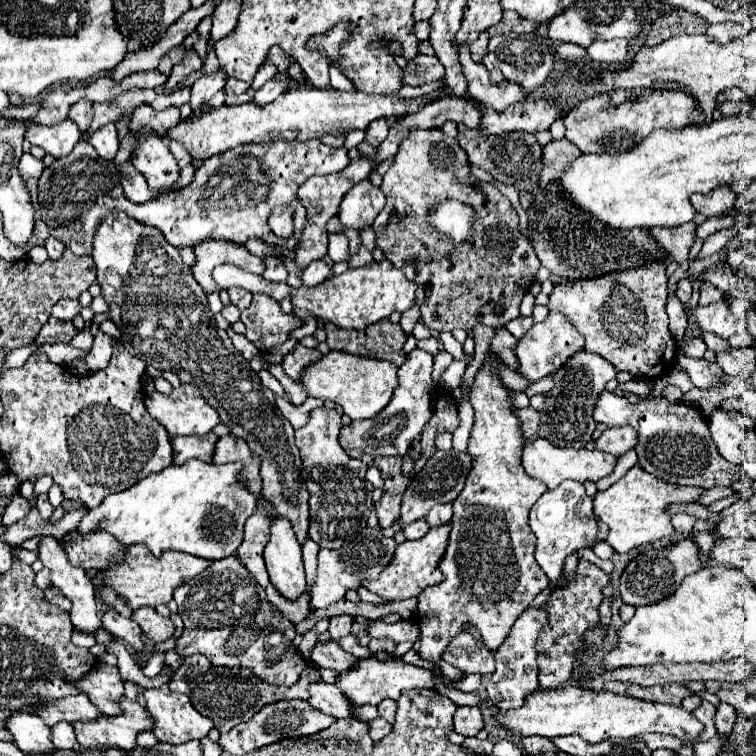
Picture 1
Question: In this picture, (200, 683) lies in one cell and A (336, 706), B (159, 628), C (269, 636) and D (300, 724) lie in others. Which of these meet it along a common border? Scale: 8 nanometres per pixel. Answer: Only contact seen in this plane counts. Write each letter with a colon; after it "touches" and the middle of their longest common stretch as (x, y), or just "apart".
A: touches (310, 684)
B: apart
C: touches (245, 669)
D: touches (251, 717)

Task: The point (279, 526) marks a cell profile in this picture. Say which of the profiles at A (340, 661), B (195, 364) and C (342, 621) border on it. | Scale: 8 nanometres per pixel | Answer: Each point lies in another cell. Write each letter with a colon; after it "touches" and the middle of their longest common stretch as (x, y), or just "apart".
A: apart
B: touches (282, 516)
C: apart

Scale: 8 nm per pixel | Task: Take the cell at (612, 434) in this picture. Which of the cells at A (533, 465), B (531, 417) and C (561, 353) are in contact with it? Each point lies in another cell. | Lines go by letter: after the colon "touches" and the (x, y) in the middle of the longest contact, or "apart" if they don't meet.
A: touches (606, 452)
B: apart
C: apart

